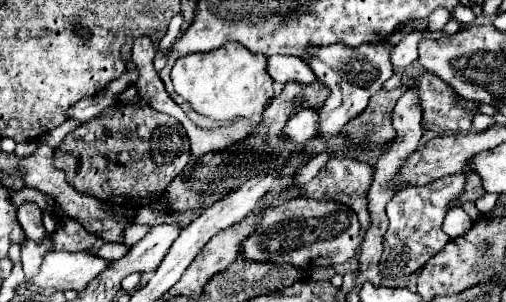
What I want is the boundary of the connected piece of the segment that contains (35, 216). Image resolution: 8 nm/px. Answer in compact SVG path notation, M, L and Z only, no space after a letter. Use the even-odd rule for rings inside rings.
M34 202L20 204L18 206L18 220L22 222L24 232L32 242L36 242L36 244L44 242L48 232L46 232L46 228L42 224L42 210L38 208L38 204L34 204Z

